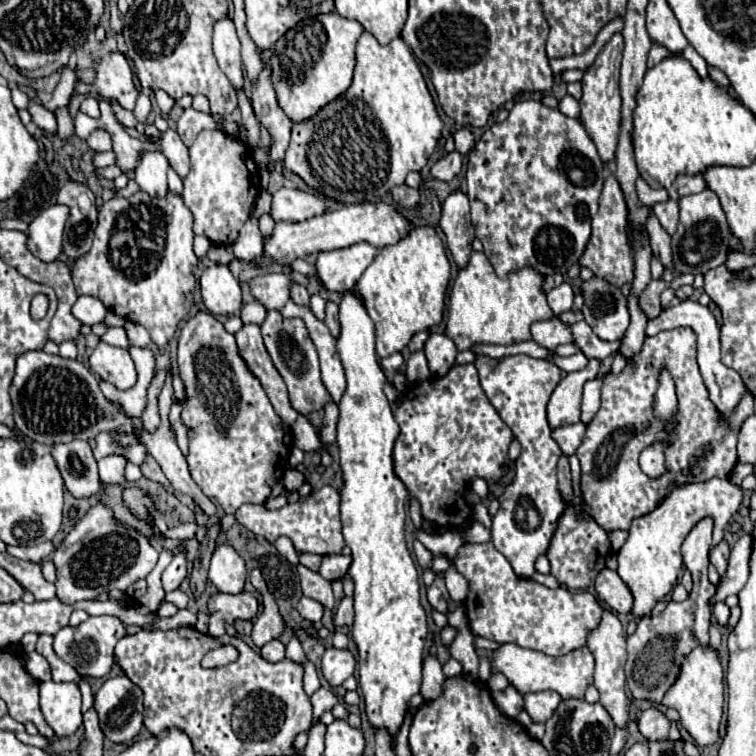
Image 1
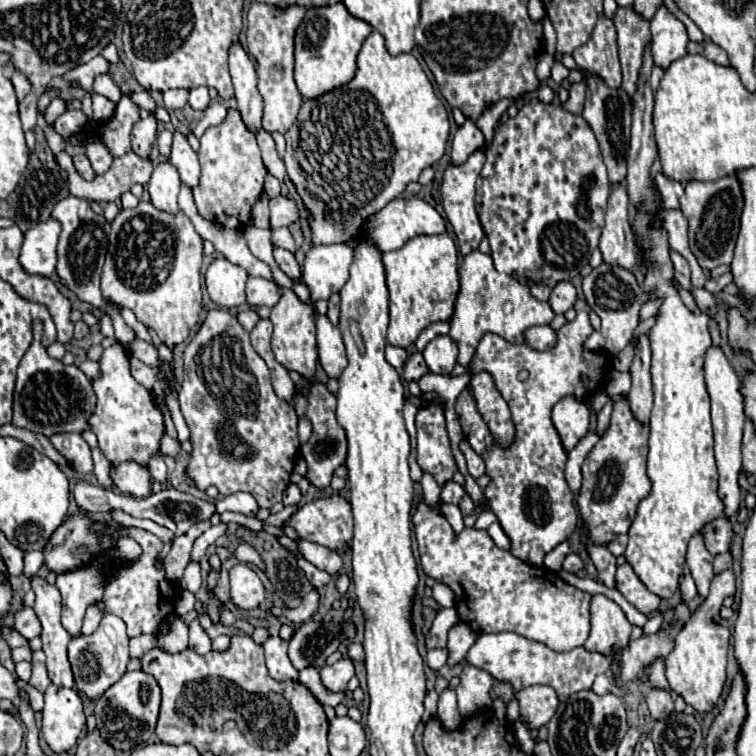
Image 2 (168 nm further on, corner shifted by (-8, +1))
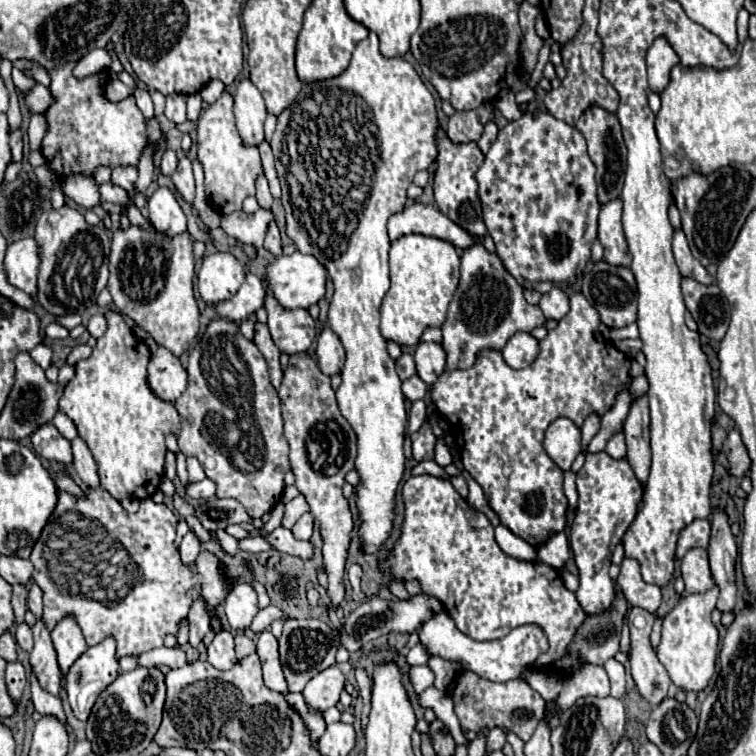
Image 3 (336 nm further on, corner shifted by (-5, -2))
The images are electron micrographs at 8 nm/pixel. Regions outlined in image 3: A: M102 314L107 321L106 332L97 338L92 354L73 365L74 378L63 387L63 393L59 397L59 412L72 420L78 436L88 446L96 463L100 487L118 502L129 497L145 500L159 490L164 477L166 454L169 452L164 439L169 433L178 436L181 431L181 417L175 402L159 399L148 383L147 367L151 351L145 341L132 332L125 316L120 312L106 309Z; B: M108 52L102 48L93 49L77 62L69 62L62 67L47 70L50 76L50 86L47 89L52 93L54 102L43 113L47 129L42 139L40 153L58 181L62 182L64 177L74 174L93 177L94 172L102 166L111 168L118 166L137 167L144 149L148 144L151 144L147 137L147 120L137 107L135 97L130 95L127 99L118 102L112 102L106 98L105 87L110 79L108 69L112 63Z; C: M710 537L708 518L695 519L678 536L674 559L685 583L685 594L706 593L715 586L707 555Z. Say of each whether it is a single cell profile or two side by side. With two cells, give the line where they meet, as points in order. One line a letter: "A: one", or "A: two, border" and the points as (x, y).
A: one
B: two, border (77, 62), (72, 73), (78, 77), (92, 74), (104, 68), (107, 69)
C: two, border (706, 549), (702, 547), (690, 548), (677, 564)

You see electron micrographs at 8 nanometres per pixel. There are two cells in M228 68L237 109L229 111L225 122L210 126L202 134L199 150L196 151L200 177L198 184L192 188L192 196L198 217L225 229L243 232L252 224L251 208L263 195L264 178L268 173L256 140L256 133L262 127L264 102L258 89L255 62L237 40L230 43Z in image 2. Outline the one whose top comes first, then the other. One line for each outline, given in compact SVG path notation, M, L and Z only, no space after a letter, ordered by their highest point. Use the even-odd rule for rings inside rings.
M237 40L230 43L228 68L238 113L247 129L257 133L262 127L264 102L258 89L255 62Z
M231 109L225 122L205 130L196 153L200 177L198 184L192 188L192 196L198 217L225 229L243 232L252 224L251 208L263 195L264 178L268 173L257 145L256 133L247 129L238 109Z

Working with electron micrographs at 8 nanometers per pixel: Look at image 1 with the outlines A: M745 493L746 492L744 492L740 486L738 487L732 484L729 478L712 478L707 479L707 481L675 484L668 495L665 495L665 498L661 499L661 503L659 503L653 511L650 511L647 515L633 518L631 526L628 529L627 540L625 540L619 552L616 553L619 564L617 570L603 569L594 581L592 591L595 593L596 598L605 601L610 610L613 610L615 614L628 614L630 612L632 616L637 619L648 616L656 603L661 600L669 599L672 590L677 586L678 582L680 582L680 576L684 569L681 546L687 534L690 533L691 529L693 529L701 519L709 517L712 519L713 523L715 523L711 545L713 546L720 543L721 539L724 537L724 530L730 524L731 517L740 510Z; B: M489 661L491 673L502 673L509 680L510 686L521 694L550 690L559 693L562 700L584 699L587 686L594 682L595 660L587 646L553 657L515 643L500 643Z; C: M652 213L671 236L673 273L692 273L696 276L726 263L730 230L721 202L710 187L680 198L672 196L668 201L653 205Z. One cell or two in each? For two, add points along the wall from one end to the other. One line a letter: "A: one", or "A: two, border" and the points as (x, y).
A: two, border (617, 570), (618, 576), (632, 594), (633, 601), (630, 612)
B: one
C: two, border (677, 198), (676, 203), (679, 217), (677, 227), (671, 236)

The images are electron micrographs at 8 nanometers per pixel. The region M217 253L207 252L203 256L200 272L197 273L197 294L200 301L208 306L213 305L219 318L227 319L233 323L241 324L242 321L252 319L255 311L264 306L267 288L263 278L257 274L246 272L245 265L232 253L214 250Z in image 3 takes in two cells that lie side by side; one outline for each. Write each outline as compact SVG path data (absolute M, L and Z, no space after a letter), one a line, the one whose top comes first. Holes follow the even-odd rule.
M220 250L214 251L217 253L210 255L210 252L207 252L203 256L200 272L197 273L197 294L199 294L200 301L206 303L208 306L214 306L219 301L226 301L234 297L234 294L238 292L238 288L241 287L247 275L245 265L242 265L241 261L235 255Z
M247 272L234 297L219 301L213 307L219 318L241 324L242 321L252 319L255 311L264 306L267 292L263 278L257 277L255 273Z

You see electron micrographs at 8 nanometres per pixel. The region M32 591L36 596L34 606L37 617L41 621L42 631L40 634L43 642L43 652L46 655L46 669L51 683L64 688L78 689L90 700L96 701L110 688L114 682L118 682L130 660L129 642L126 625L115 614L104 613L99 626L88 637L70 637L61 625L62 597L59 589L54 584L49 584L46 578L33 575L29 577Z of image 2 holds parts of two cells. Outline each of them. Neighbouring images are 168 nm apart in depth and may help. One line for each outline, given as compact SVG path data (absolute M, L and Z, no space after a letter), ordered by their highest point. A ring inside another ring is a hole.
M33 575L29 577L31 581L32 591L36 596L34 600L34 606L37 617L41 621L42 631L40 634L43 642L43 652L46 655L46 669L51 680L51 683L56 686L64 686L64 688L74 688L75 679L72 672L71 663L68 659L68 642L70 635L65 630L65 627L61 625L61 613L62 613L62 597L59 593L59 589L54 584L49 584L46 578L41 576Z
M106 612L91 636L70 637L68 659L74 674L76 689L90 700L98 700L103 692L114 682L118 682L127 671L130 660L129 642L130 636L127 635L125 622L115 614Z

